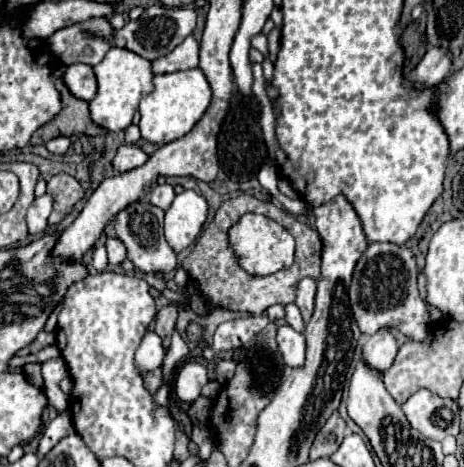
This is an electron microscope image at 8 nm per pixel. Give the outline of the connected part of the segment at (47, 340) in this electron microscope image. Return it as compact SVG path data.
M41 330L41 332L39 332L39 336L35 338L35 342L31 342L31 344L29 344L27 348L23 348L19 354L21 354L21 356L25 356L25 354L31 354L31 352L39 352L41 348L51 346L51 344L55 344L55 334Z

